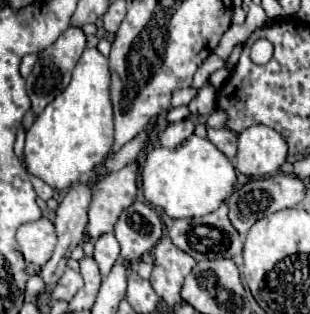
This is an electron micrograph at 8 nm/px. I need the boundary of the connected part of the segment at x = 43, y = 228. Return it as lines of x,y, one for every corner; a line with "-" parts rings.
48,217
22,225
16,233
16,239
26,263
34,267
44,267
56,247
56,231

